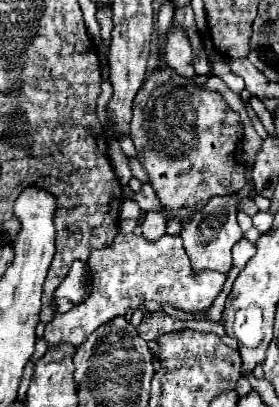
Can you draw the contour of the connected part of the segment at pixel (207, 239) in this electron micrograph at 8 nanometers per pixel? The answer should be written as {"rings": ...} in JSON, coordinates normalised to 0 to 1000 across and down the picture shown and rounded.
{"rings":[[[860,477],[839,482],[774,482],[760,486],[710,526],[688,526],[674,541],[652,545],[652,590],[659,614],[688,649],[688,673],[724,663],[767,663],[789,673],[817,673],[832,658],[832,604],[867,585],[867,565],[846,545],[846,501],[867,486]]]}

